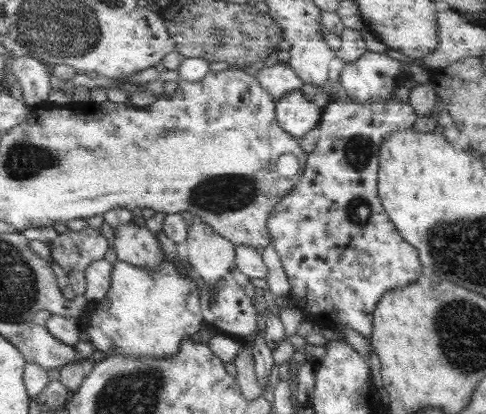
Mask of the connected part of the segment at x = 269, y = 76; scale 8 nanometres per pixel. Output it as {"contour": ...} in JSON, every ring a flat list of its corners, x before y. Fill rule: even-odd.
{"contour":[[279,62,274,66,260,70,257,78,276,102,284,98,289,92,299,90,305,83,290,67,290,64]]}

